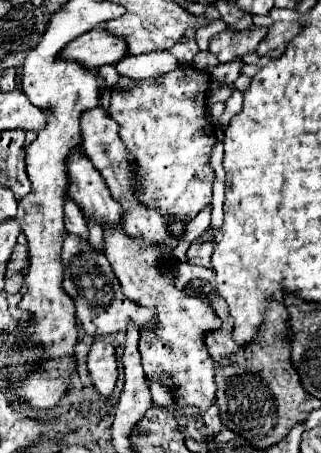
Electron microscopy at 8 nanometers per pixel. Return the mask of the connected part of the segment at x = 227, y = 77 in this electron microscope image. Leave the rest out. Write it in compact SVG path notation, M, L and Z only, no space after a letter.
M236 59L227 63L218 63L211 75L223 85L232 85L240 76L244 63L241 59Z

